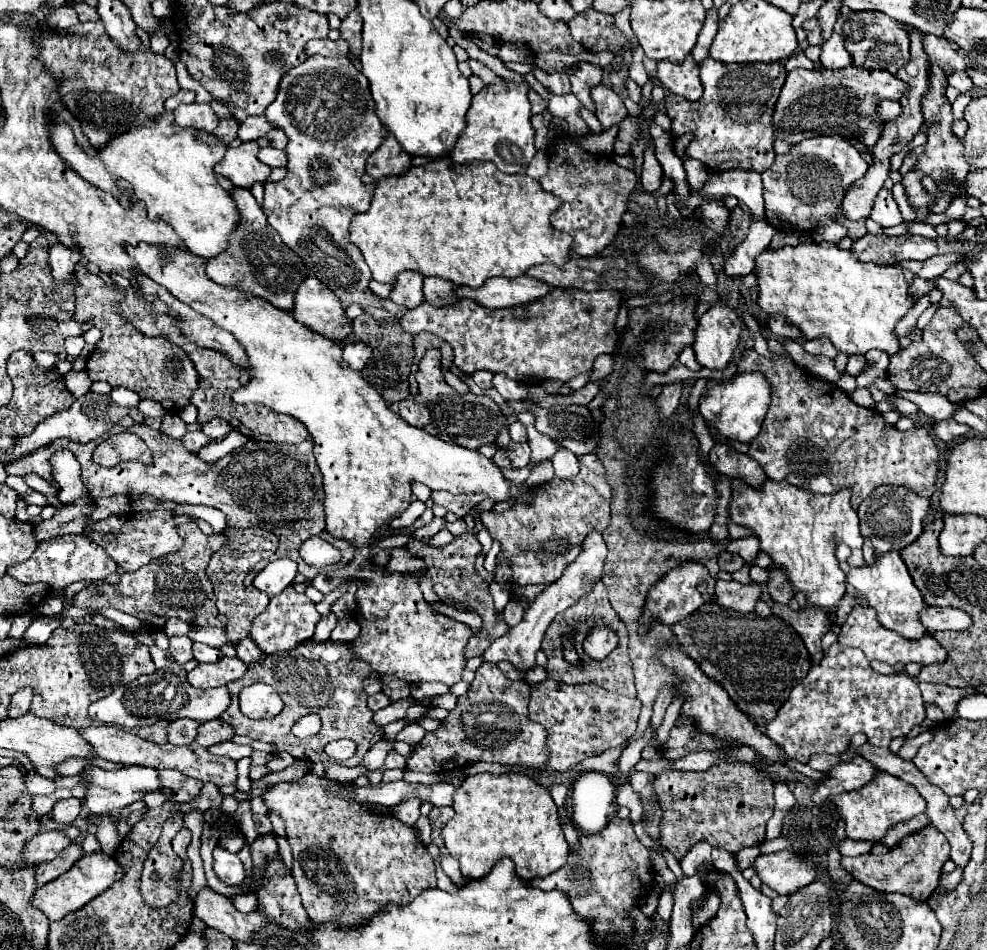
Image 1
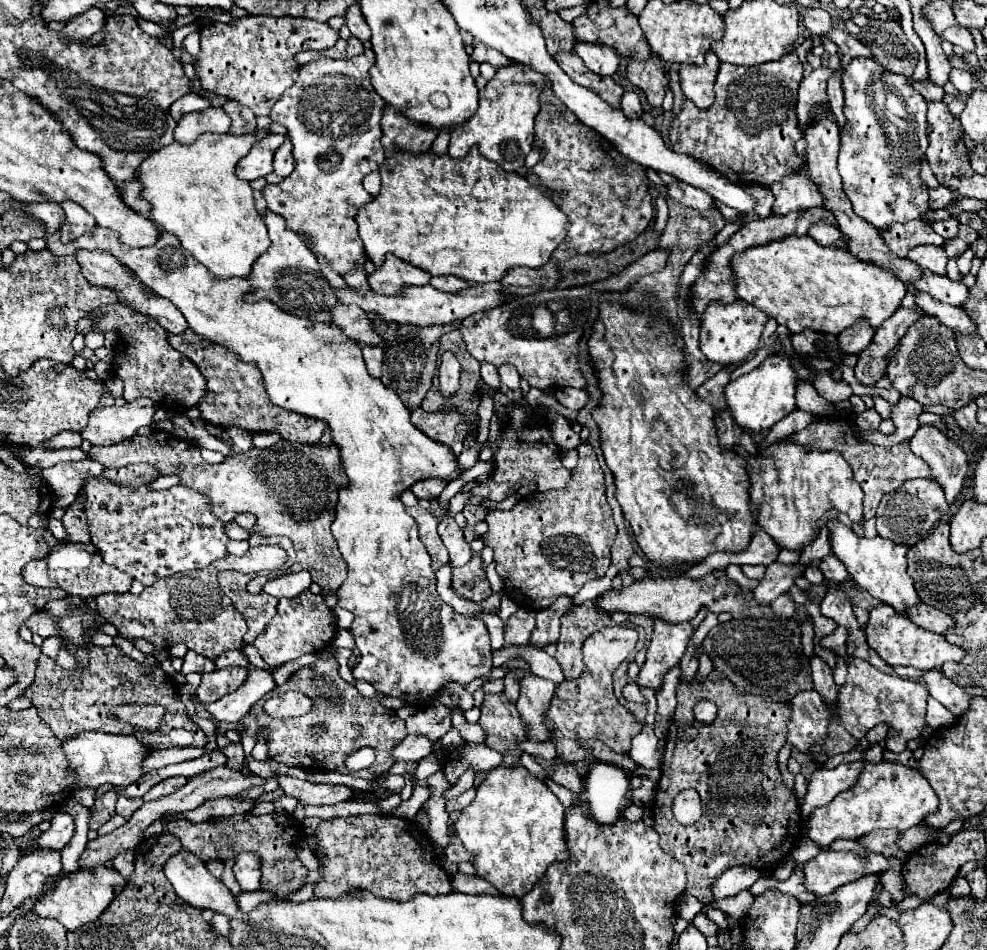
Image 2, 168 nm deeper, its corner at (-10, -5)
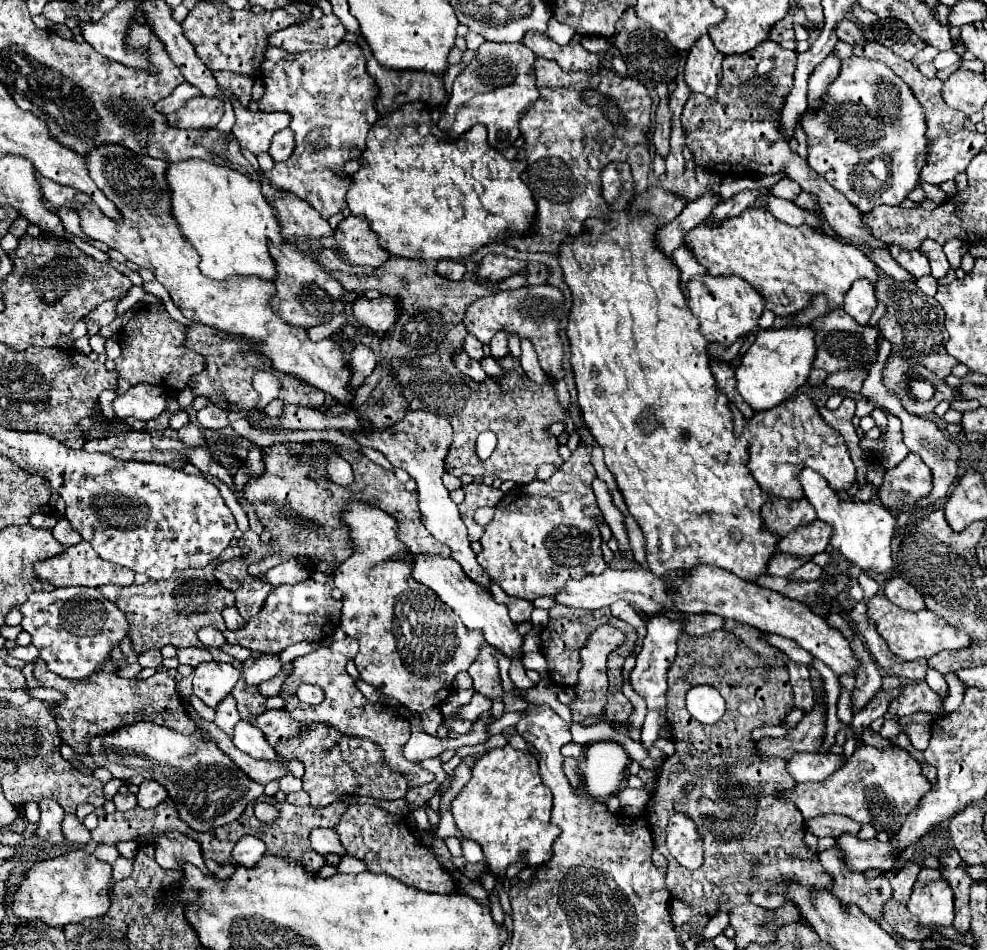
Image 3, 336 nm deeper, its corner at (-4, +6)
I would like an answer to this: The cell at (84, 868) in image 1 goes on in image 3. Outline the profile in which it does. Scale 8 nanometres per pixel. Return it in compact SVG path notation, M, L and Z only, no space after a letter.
M77 849L47 861L39 861L33 865L25 879L21 881L15 897L13 897L13 913L19 919L41 919L53 927L65 927L67 923L79 923L89 917L105 915L111 897L111 865L95 859L91 853Z

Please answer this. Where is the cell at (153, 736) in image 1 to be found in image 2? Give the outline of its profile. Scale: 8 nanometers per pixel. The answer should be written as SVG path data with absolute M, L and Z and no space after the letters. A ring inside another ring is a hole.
M115 644L113 646L93 646L93 658L85 670L63 670L49 656L39 656L35 682L25 690L25 696L31 698L33 706L39 712L39 718L53 730L53 734L65 742L87 730L115 732L115 734L135 734L147 746L155 750L163 748L185 748L185 746L207 746L207 736L203 730L189 720L185 704L179 698L179 690L173 686L173 680L157 668L153 674L141 674L139 664L125 656ZM135 702L155 702L165 708L163 722L157 730L143 730L133 724L125 724L113 712L119 704Z

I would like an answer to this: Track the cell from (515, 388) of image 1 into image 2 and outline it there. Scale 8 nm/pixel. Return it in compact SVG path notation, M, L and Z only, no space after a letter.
M499 366L499 378L505 386L509 386L511 390L519 390L519 372L515 366Z

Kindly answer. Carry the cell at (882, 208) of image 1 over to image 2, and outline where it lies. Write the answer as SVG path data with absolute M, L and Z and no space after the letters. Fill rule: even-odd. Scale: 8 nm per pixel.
M855 58L843 74L843 114L847 118L841 134L839 148L839 174L843 178L843 190L849 194L853 212L869 224L885 230L891 222L909 222L921 218L929 210L927 184L921 180L921 164L927 150L927 102L925 98L907 84L905 76L887 72L881 64L871 58ZM883 76L891 76L891 82L883 82Z

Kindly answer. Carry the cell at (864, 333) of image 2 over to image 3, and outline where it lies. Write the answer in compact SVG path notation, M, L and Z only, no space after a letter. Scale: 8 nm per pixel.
M861 279L855 281L853 287L847 291L843 311L847 311L847 315L851 315L859 325L867 325L869 317L875 311L875 305L877 305L877 297L873 285L867 279Z

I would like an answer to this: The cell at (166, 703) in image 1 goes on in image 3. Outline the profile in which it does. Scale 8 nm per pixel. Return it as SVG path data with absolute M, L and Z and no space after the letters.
M263 655L263 657L249 657L243 661L243 681L247 687L259 685L261 681L267 681L275 677L281 669L281 663L277 655Z

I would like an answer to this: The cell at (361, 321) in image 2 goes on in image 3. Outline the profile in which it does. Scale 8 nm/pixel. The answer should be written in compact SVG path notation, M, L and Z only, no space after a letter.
M357 297L353 301L353 317L357 319L359 325L363 325L365 329L371 329L373 333L387 331L397 321L395 299L389 299L389 297L377 297L377 299Z

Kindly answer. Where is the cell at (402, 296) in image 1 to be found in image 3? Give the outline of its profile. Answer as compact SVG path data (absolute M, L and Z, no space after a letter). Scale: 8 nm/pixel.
M355 215L345 217L335 235L331 239L321 239L321 243L325 247L337 245L349 265L381 267L387 259L391 259L391 255L379 247L379 239L375 233L371 233L367 221Z

